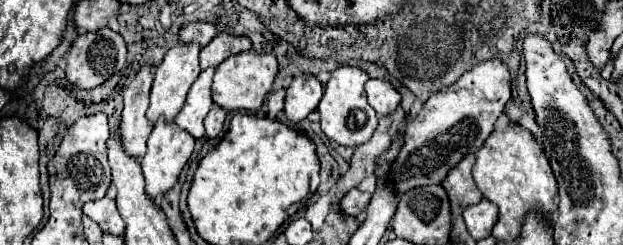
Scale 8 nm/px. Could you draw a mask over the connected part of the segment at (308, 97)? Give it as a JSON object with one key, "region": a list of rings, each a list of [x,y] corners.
{"region":[[[302,74],[296,76],[290,88],[286,90],[286,102],[284,102],[284,114],[290,122],[302,122],[310,112],[318,108],[318,102],[322,98],[322,84],[310,76]]]}

